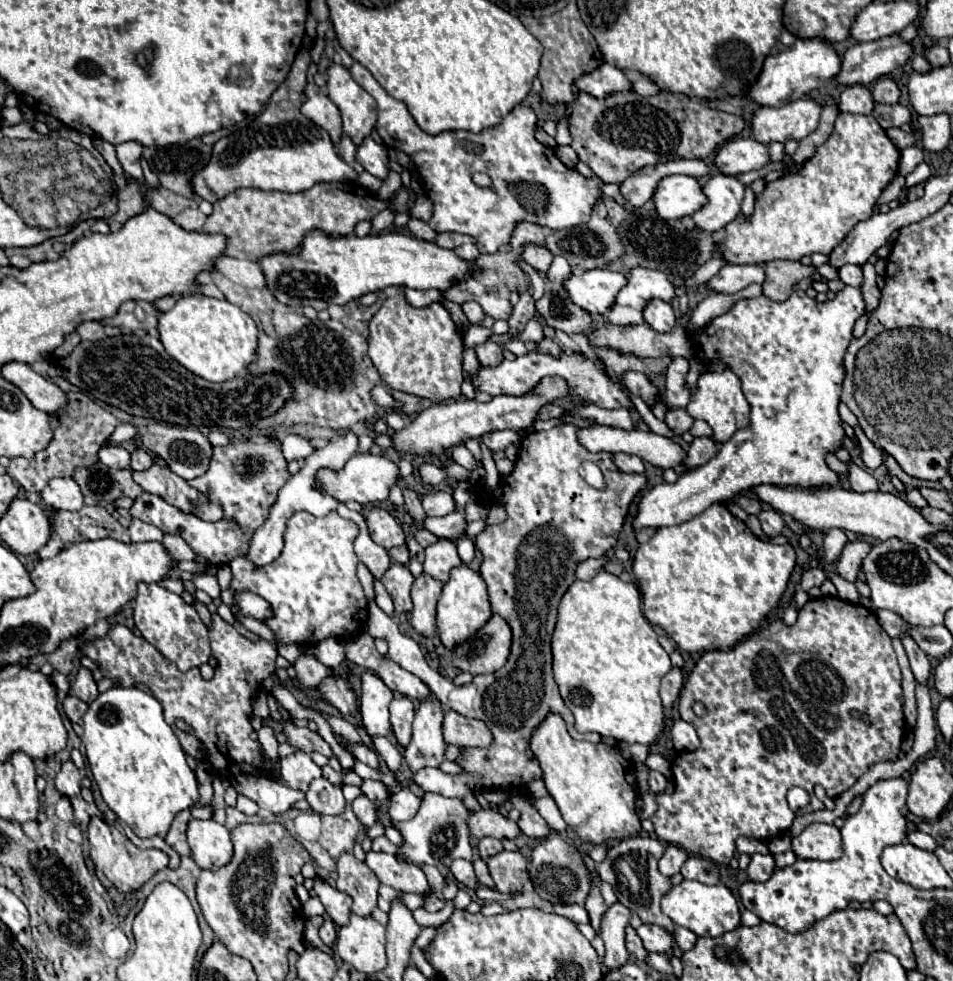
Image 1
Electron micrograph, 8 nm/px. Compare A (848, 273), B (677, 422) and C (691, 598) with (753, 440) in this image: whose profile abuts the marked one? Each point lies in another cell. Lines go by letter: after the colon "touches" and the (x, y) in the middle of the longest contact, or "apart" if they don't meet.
A: touches (853, 285)
B: apart
C: touches (692, 516)

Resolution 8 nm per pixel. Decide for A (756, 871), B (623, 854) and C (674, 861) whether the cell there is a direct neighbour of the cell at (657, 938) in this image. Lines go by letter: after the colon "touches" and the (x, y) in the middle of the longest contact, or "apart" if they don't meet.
A: apart
B: touches (660, 927)
C: apart

